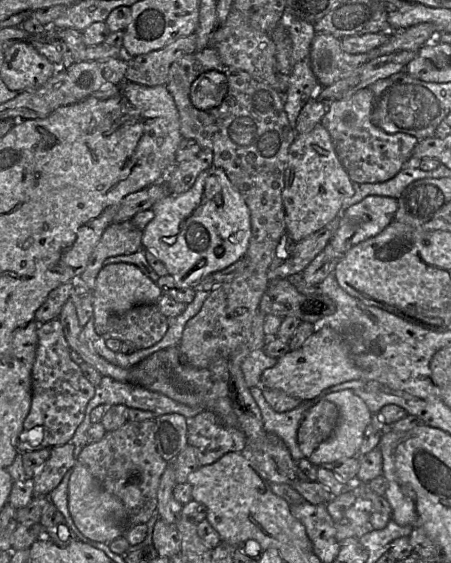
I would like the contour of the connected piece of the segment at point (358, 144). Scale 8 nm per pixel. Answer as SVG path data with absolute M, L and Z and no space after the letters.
M369 87L358 90L352 96L334 100L328 103L327 111L321 119L321 124L329 132L337 156L354 183L381 183L397 175L412 157L418 139L406 133L389 134L373 124L371 114L374 103L374 94Z

